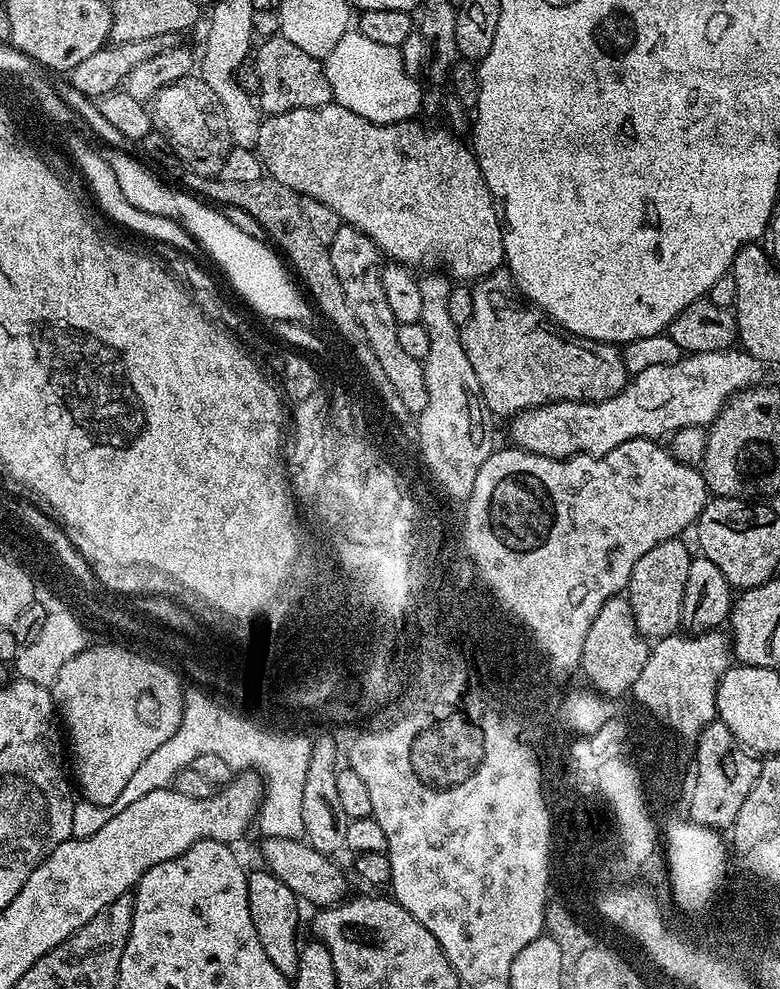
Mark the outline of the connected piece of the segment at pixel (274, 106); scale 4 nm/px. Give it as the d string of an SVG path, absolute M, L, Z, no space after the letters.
M279 34L267 37L261 44L264 45L261 48L259 45L254 52L255 91L258 93L261 113L277 116L290 110L320 108L323 104L333 103L330 82L321 61L306 54L306 50L294 46L294 42Z

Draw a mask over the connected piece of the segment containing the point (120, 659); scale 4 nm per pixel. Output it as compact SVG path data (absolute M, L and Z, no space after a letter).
M114 644L91 645L60 668L50 691L85 803L111 807L134 771L174 736L181 724L183 689L172 669Z

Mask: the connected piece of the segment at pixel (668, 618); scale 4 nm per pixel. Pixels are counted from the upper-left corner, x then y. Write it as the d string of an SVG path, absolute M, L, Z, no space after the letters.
M680 538L667 540L654 546L650 554L642 554L642 558L634 562L634 570L628 579L626 599L632 611L632 623L636 625L636 630L641 636L652 642L660 640L663 636L673 635L679 629L676 627L681 627L682 624L682 598L686 586L686 574L690 574L690 566L694 559L693 553L688 553L688 548L682 541Z

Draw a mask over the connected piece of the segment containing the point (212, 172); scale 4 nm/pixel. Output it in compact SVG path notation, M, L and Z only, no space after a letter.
M193 74L182 77L178 82L158 90L158 94L150 101L152 113L152 126L155 131L163 134L170 142L173 153L180 156L189 165L191 171L200 176L219 176L222 170L222 162L226 162L226 154L234 147L230 138L230 122L226 122L226 110L222 102L218 102L218 94L206 86L206 82L199 75Z

